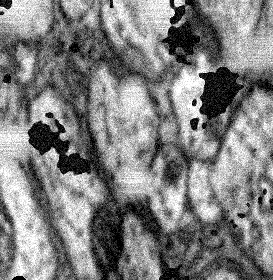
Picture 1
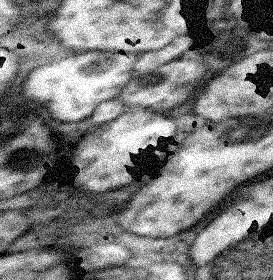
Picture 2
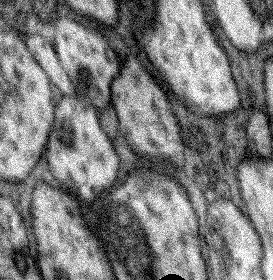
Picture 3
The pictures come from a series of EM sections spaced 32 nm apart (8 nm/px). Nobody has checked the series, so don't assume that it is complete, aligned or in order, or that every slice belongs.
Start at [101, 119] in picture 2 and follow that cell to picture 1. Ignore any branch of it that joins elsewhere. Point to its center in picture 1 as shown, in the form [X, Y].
[168, 131]

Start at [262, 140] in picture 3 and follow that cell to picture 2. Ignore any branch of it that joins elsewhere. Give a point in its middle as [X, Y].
[101, 258]

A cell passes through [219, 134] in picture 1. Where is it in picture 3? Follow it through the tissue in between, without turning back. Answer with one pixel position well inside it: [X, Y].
[80, 156]

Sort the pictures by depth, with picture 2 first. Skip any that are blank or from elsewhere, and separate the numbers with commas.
2, 1, 3

